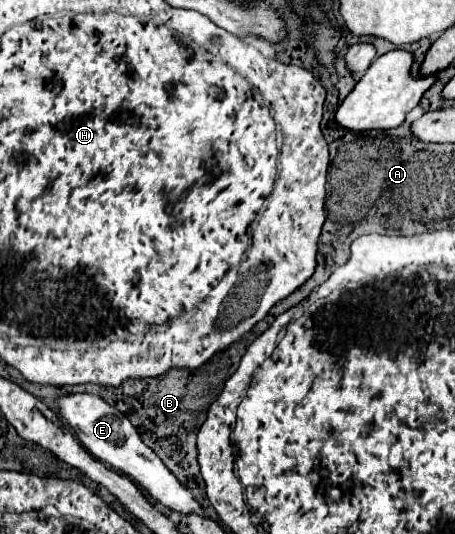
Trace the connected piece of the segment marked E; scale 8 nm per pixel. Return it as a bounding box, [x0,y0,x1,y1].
[59,393,205,517]

